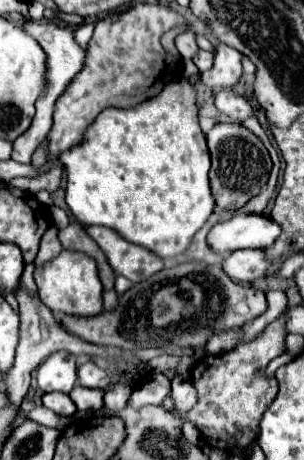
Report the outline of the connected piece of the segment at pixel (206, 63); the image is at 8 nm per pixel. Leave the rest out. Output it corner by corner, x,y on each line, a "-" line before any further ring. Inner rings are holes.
198,50
198,54
194,56
194,64
198,66
200,72
210,70
212,68
212,60
214,60
214,54
212,52
206,52
206,50

